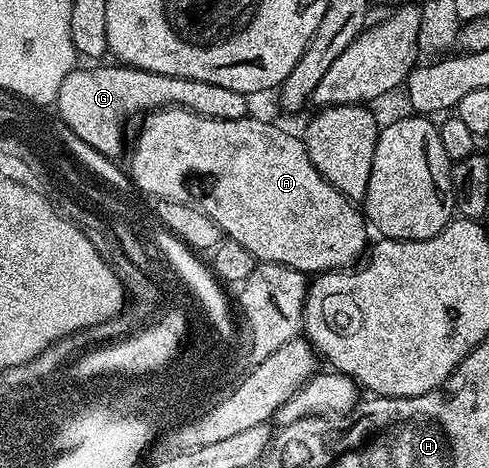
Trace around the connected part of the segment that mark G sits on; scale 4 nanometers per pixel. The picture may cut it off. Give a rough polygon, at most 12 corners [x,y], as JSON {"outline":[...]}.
{"outline":[[123,64],[71,70],[54,110],[113,160],[135,114],[249,117],[234,88]]}

